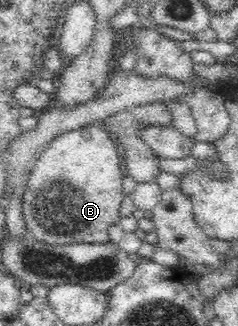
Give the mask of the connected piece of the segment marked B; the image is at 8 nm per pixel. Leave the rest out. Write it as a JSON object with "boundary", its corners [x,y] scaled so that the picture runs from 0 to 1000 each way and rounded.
{"boundary":[[[429,380],[357,383],[223,423],[139,500],[88,586],[88,660],[122,724],[256,755],[458,739],[450,699],[513,672],[500,635],[521,610],[508,564],[529,528],[508,512],[496,451]]]}

